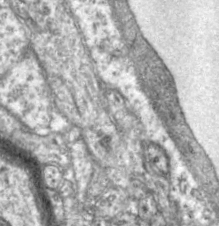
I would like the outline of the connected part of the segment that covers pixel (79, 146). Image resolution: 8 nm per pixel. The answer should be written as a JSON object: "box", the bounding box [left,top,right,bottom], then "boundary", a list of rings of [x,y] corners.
{"box":[68,139,96,206],"boundary":[[[83,139],[69,145],[68,151],[71,159],[71,178],[75,199],[80,205],[88,206],[87,187],[96,163]]]}

